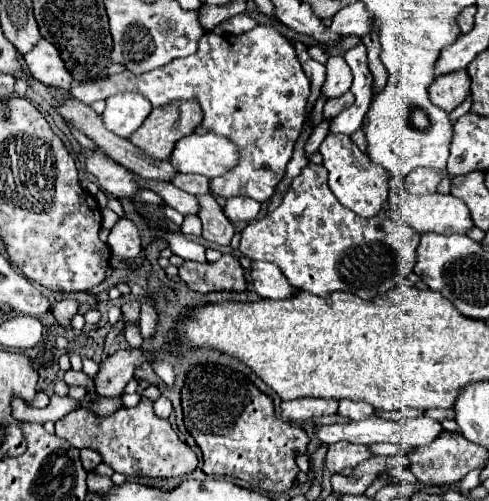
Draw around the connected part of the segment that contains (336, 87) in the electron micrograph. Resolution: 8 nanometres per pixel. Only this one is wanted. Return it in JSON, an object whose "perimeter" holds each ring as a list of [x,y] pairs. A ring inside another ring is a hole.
{"perimeter":[[[334,56],[326,62],[326,82],[322,86],[322,92],[326,98],[338,98],[344,92],[350,90],[352,84],[352,70],[346,64],[344,56]]]}

